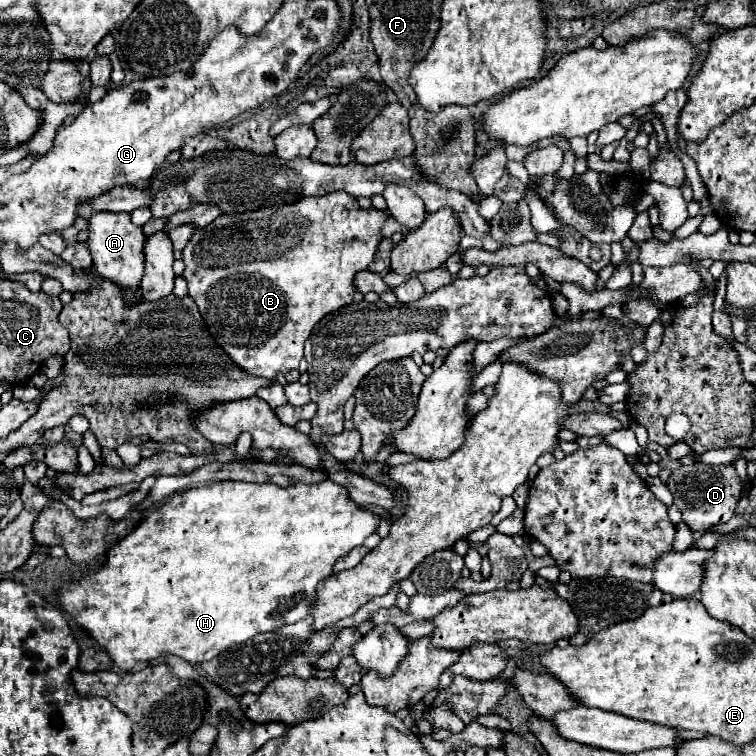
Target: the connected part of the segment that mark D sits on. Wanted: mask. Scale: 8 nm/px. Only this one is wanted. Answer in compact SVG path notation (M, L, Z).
M694 463L688 467L678 467L672 471L668 479L668 489L674 497L674 505L682 513L682 521L692 531L692 537L696 543L708 529L718 527L718 523L730 521L734 515L736 503L742 495L742 481L734 469L734 465L706 465L706 463Z

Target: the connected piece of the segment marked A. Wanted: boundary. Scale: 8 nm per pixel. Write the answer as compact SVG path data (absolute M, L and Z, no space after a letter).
M98 211L94 215L90 215L90 225L88 225L88 249L90 249L90 255L92 255L92 261L94 261L94 267L98 267L98 273L104 277L104 279L110 279L112 283L120 285L120 287L138 287L140 285L140 279L144 275L144 233L142 233L142 227L134 225L130 221L130 213L116 213L112 215L110 211Z

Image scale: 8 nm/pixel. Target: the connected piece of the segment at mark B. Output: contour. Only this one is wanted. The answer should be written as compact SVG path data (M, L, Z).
M328 193L292 205L220 215L204 229L194 231L182 249L182 261L186 265L182 277L188 283L190 297L198 305L208 331L236 367L248 375L274 381L278 373L286 375L298 369L304 343L312 329L328 313L352 303L356 293L352 279L356 271L368 269L374 261L384 221L386 211L374 207L360 209L358 201L346 193Z

